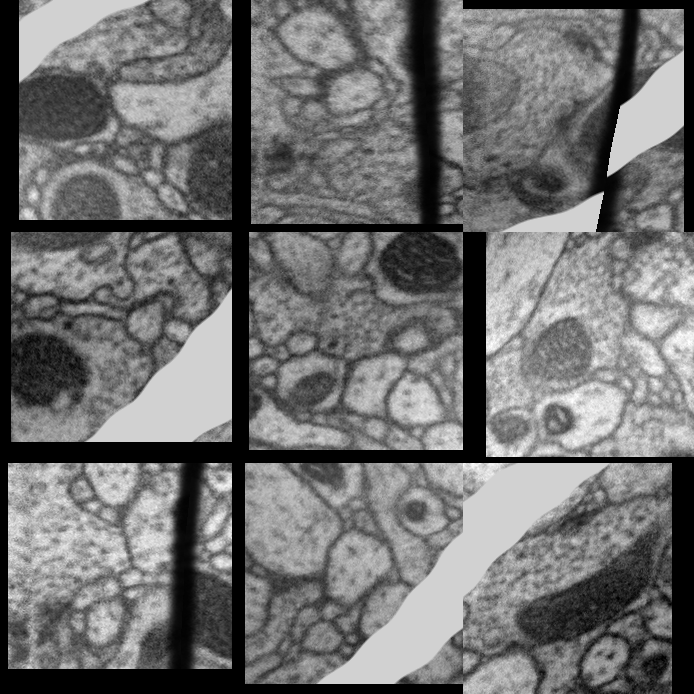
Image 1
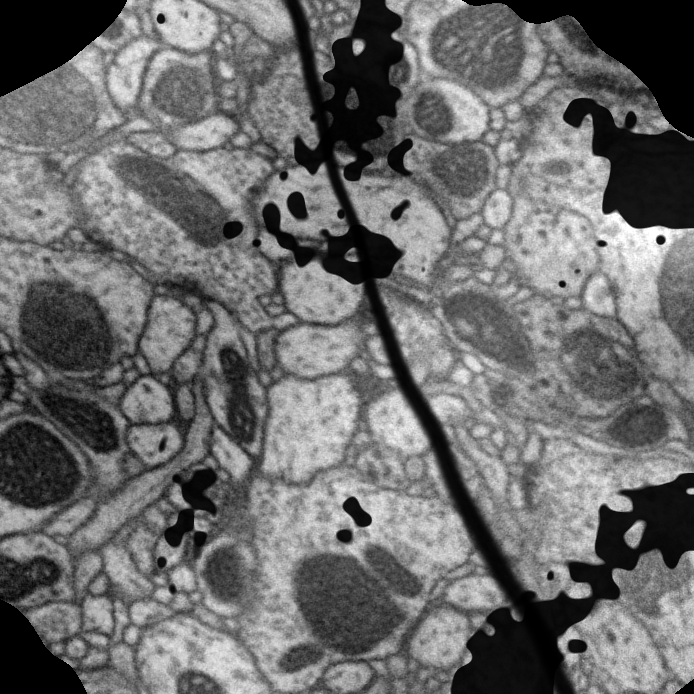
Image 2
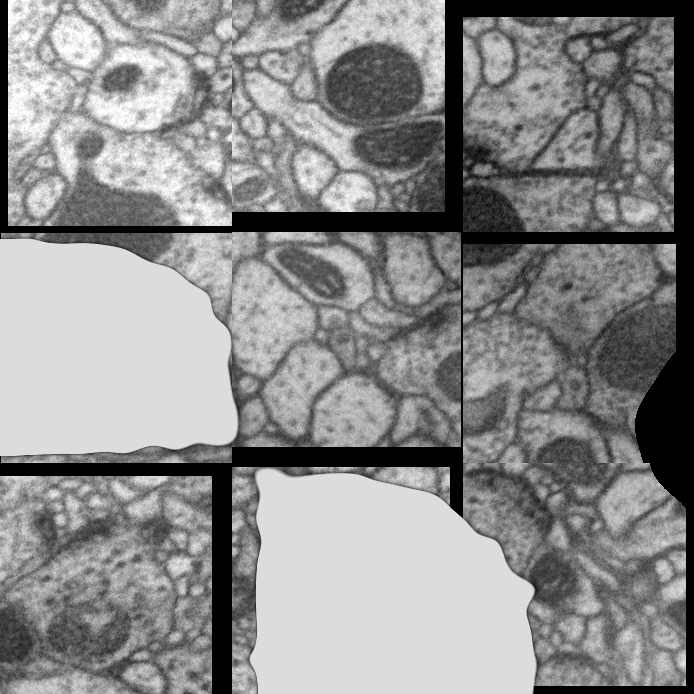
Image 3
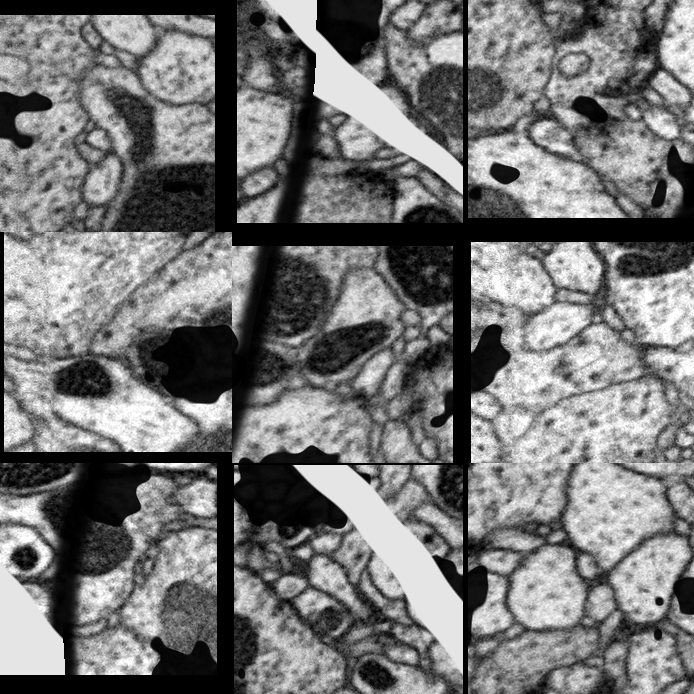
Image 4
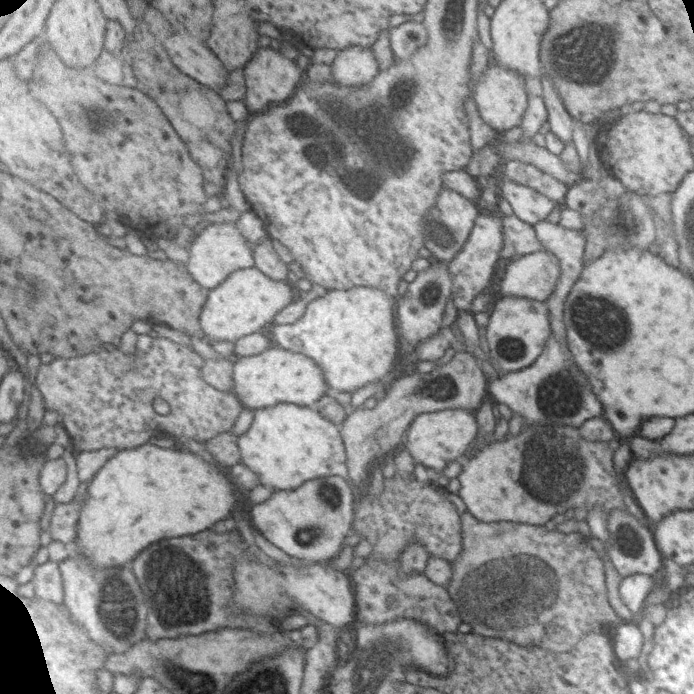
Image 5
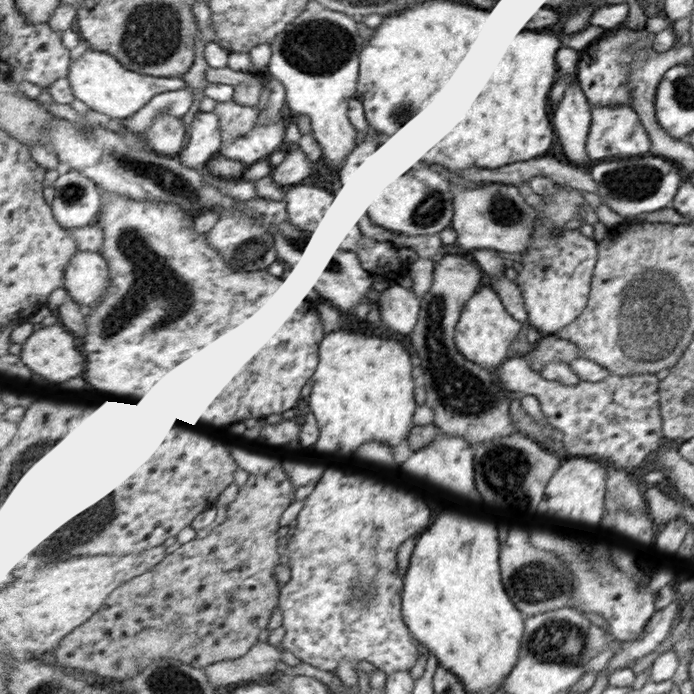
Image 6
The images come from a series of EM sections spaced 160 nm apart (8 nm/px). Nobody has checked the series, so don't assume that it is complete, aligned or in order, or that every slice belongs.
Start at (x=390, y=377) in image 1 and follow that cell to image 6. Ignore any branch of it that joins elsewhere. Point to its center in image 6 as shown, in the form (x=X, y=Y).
(x=319, y=58)

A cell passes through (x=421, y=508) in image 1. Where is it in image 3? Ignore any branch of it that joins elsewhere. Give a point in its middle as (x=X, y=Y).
(x=329, y=275)

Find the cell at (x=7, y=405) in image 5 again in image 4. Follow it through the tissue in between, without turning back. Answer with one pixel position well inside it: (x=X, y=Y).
(x=549, y=134)

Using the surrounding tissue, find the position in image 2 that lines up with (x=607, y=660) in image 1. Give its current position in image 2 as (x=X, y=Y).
(x=190, y=135)

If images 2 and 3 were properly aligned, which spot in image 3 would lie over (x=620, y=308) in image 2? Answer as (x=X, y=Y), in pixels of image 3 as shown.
(x=107, y=680)

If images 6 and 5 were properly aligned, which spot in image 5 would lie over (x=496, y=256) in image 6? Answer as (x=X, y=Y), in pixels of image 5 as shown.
(x=505, y=428)

